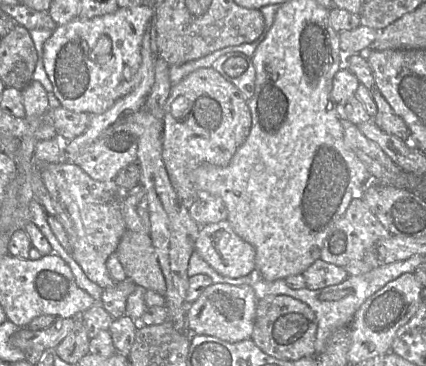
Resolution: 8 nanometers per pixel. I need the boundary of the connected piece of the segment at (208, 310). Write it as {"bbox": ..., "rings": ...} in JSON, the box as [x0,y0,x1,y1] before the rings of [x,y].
{"bbox":[187,284,258,343],"rings":[[[211,284],[206,287],[195,302],[188,305],[187,325],[191,335],[208,335],[229,343],[251,339],[256,319],[258,299],[250,285]]]}

